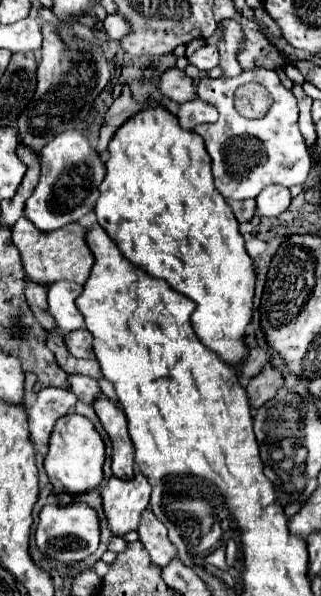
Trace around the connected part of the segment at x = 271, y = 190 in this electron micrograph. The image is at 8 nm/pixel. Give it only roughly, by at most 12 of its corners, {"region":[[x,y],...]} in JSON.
{"region":[[269,185],[257,195],[257,211],[277,217],[291,203],[289,189]]}

